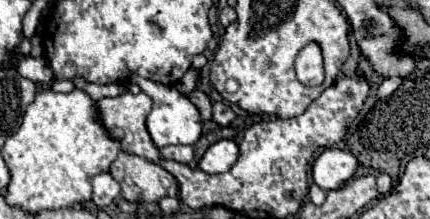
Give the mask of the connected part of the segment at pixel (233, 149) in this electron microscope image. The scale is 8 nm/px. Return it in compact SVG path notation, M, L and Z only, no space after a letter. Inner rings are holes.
M220 140L212 144L198 162L198 168L208 174L228 172L238 160L238 146L232 140Z

